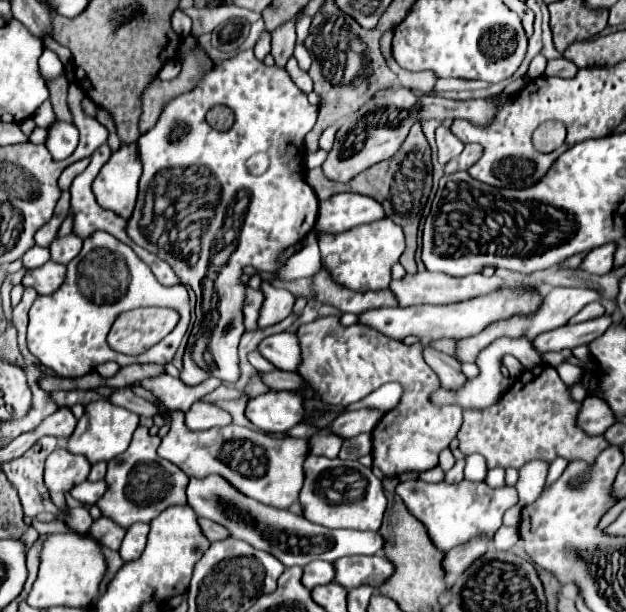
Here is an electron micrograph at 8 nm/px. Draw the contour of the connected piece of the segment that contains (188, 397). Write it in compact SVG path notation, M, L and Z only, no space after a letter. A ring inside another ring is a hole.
M161 373L161 375L155 375L155 377L149 377L149 379L143 379L141 385L151 391L155 395L155 399L159 399L169 411L183 411L187 413L189 407L203 399L207 393L215 391L219 385L221 385L221 379L207 379L195 387L189 387L185 383L181 383L181 379L175 379L175 377L169 377L167 373Z

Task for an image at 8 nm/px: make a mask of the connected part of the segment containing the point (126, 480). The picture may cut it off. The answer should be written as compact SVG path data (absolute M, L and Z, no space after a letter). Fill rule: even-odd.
M139 427L131 439L131 445L121 455L113 457L107 467L105 481L109 485L107 493L97 501L97 507L101 513L121 527L131 527L133 523L149 523L153 521L161 511L165 511L171 505L187 505L185 487L189 477L173 463L161 459L157 455L161 439L157 435L149 435L145 427Z

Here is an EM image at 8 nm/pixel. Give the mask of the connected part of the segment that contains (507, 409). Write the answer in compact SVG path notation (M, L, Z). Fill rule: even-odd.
M537 365L529 371L523 371L511 389L489 409L485 411L465 411L463 425L457 433L459 449L463 455L481 453L491 467L515 467L519 469L531 459L553 461L555 457L585 459L593 465L595 457L609 447L603 435L589 437L583 429L577 427L581 403L575 401L569 393L569 387L561 381L559 373L549 365ZM523 377L531 377L523 383ZM483 433L489 433L487 437Z

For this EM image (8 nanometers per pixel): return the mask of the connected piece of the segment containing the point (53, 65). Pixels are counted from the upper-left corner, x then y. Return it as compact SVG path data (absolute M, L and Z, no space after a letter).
M49 49L43 51L43 55L41 55L41 59L39 59L39 67L41 67L41 75L43 75L45 79L53 79L53 77L63 75L63 63L61 63L59 57L57 57L53 51L49 51Z

